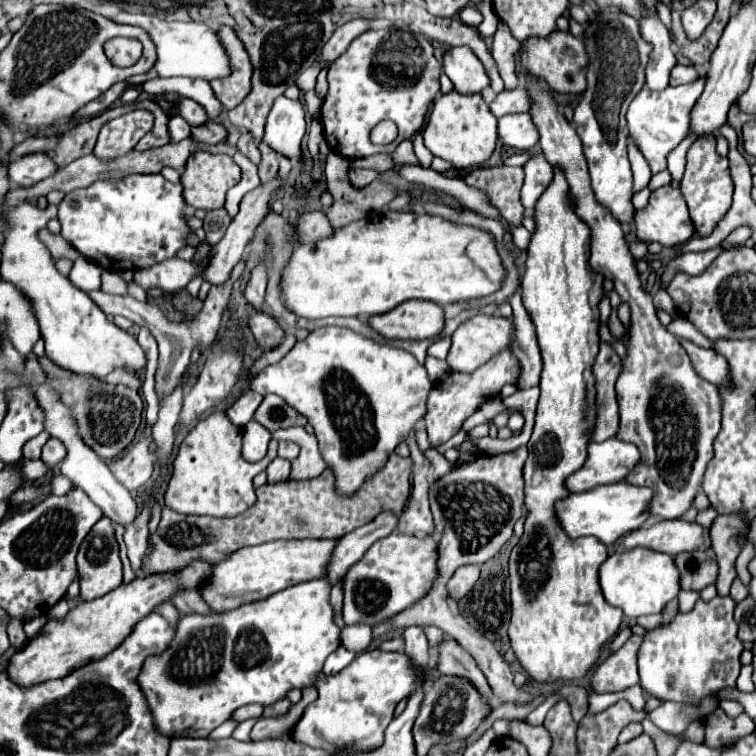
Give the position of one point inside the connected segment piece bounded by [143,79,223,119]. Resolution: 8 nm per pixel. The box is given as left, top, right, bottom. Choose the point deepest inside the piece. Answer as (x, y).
(199, 90)

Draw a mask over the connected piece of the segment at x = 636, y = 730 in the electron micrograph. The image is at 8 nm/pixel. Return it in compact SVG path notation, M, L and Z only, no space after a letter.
M629 723L629 725L619 733L619 743L627 743L627 741L635 739L637 735L641 735L641 733L643 733L641 723Z

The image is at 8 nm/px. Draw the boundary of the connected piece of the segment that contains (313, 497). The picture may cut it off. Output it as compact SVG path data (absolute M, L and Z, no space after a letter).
M391 455L387 465L367 479L359 493L353 497L339 497L333 491L333 473L325 473L311 481L283 481L267 483L257 487L257 503L245 513L235 517L195 517L181 515L163 507L163 515L157 531L149 537L151 551L143 559L143 573L179 571L195 559L207 559L209 563L221 563L231 553L275 539L305 539L305 537L327 537L341 539L349 531L369 523L381 511L393 511L399 515L407 503L411 487L411 459Z

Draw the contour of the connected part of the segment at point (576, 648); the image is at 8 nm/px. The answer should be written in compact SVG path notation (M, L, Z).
M553 167L553 181L551 185L545 189L545 193L539 197L537 205L535 205L535 231L531 235L529 247L527 247L527 261L525 261L525 275L521 279L521 295L523 295L523 305L527 309L527 313L531 315L531 321L535 323L535 331L537 331L537 339L539 339L539 349L541 349L541 357L543 357L543 373L541 373L541 397L539 397L539 405L537 405L537 417L535 417L535 429L533 435L529 439L529 459L525 463L523 469L523 479L525 479L525 509L527 509L527 519L525 519L525 533L519 539L519 543L513 547L511 557L509 557L509 579L511 579L511 623L509 623L509 639L511 639L511 647L519 659L519 663L523 665L523 669L539 683L551 683L557 679L563 681L575 681L585 677L585 673L595 665L597 657L599 657L599 649L617 633L619 625L621 625L621 617L623 611L619 611L617 607L611 607L605 599L603 593L599 591L599 567L603 565L603 561L607 559L607 547L603 543L599 543L599 539L595 537L579 537L579 539L571 539L557 515L555 515L555 503L569 497L571 491L565 485L565 479L579 471L579 467L583 467L583 463L587 461L587 447L591 443L591 423L595 423L595 375L591 373L591 363L595 363L595 355L599 351L599 301L603 299L603 281L605 277L599 275L591 265L589 265L589 249L591 249L591 231L587 227L587 223L583 223L583 219L579 219L579 215L575 213L575 203L569 195L569 183L563 175L563 171L559 171L557 167Z

